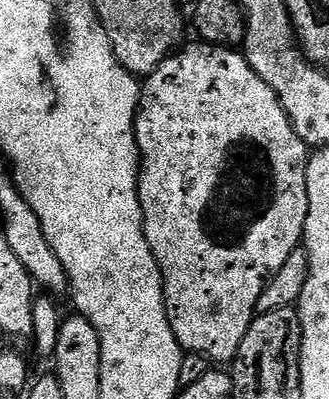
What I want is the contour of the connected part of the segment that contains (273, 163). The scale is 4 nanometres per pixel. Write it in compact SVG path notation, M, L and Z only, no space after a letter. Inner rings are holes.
M187 43L167 56L155 72L145 77L141 85L142 98L138 101L138 116L134 119L134 133L138 139L140 153L138 193L144 218L144 234L162 271L166 313L172 326L172 334L176 334L176 342L182 347L183 353L195 352L205 356L215 365L226 366L238 357L240 342L244 342L244 334L248 334L248 326L258 312L260 294L264 294L271 278L286 265L291 254L303 243L302 235L308 218L308 145L296 134L272 86L268 86L268 82L264 82L264 78L260 78L260 74L252 70L241 51L221 44L197 43Z

